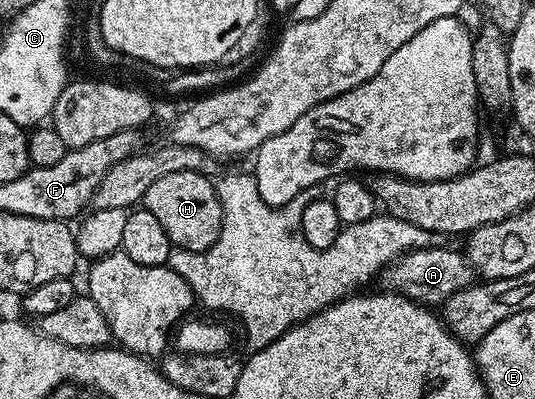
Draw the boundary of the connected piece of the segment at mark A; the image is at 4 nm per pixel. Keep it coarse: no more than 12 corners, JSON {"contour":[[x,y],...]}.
{"contour":[[430,244],[380,271],[386,291],[437,308],[474,285],[460,249]]}

